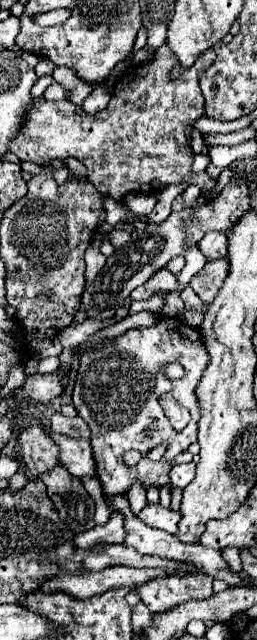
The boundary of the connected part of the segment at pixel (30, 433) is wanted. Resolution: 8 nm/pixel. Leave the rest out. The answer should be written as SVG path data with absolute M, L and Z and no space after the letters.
M31 421L19 431L19 459L25 463L27 471L37 479L41 473L59 465L57 461L57 445L53 439L41 429L39 421Z

